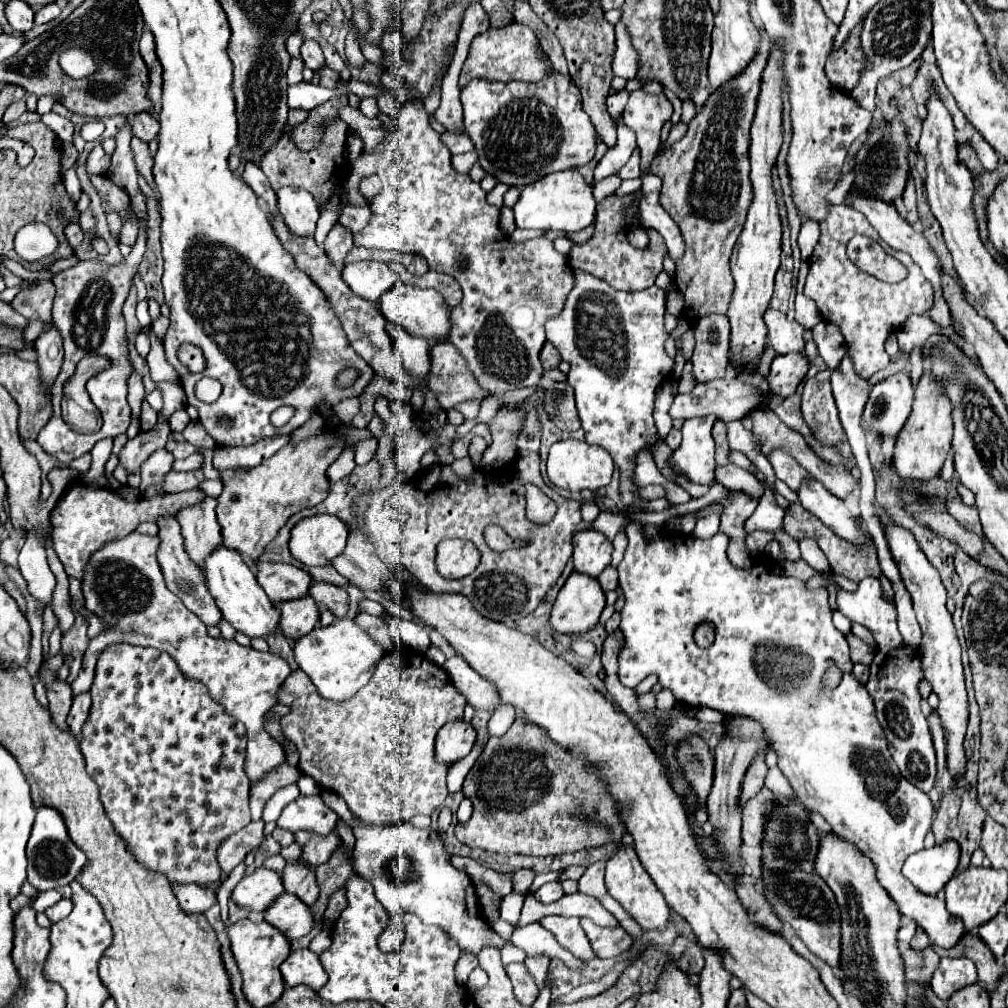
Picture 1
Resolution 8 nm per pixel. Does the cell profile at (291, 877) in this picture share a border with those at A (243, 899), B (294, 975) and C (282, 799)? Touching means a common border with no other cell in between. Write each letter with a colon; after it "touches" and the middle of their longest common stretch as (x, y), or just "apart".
A: touches (282, 883)
B: apart
C: apart

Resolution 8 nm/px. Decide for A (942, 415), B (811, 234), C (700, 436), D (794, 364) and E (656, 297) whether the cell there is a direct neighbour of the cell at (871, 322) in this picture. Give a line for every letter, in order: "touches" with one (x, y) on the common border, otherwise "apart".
A: apart
B: touches (816, 243)
C: apart
D: apart
E: apart

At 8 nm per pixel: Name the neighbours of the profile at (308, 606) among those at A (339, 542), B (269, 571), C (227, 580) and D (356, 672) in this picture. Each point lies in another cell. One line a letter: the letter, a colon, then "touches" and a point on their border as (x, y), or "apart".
A: apart
B: touches (292, 599)
C: touches (279, 617)
D: touches (307, 632)

